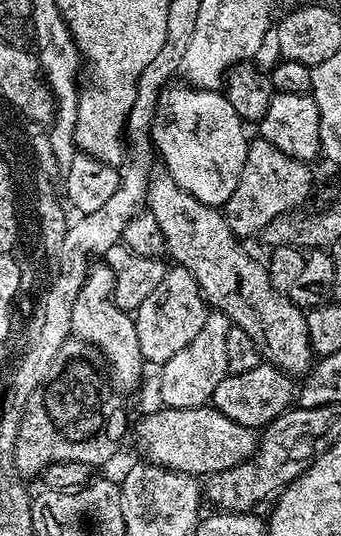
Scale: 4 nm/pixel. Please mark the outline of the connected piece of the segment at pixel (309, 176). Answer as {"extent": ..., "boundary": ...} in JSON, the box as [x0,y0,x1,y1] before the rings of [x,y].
{"extent":[224,137,314,237],"boundary":[[[254,137],[249,140],[250,148],[244,157],[244,173],[232,189],[232,197],[224,205],[224,214],[228,229],[239,237],[245,235],[261,236],[262,230],[282,215],[291,214],[310,195],[314,187],[314,175],[311,168],[288,153],[280,153],[276,145],[266,139]]]}

